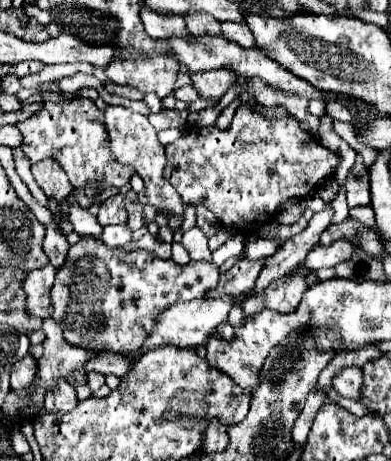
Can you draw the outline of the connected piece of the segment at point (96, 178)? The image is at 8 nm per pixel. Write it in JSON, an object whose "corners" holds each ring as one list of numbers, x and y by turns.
{"corners":[[82,97,66,107,44,103,40,111,36,111,24,123,16,123,16,127,24,137,20,147,24,149,30,163,36,163,46,157,56,160,66,171,74,189,84,189,92,203,100,203,100,197,108,187,122,187,134,175,128,165,122,165,110,157,104,111,100,111,92,99]]}

